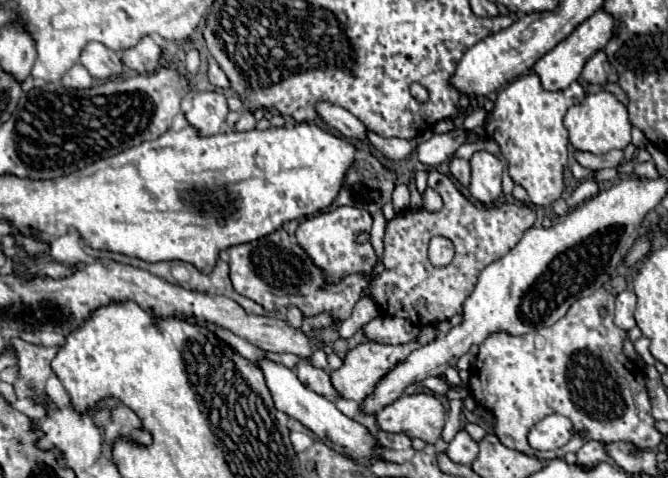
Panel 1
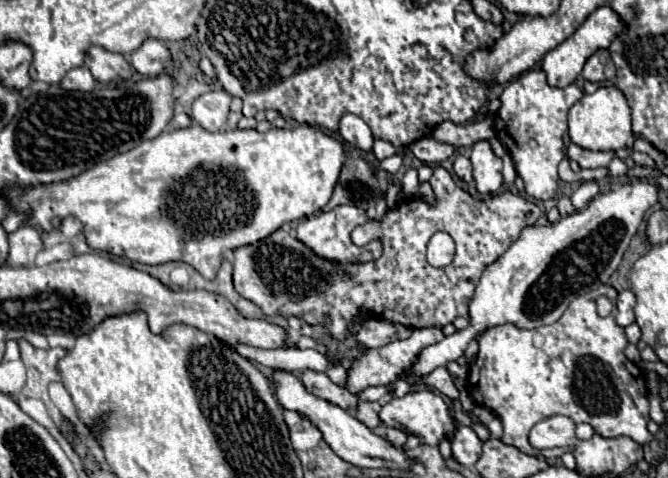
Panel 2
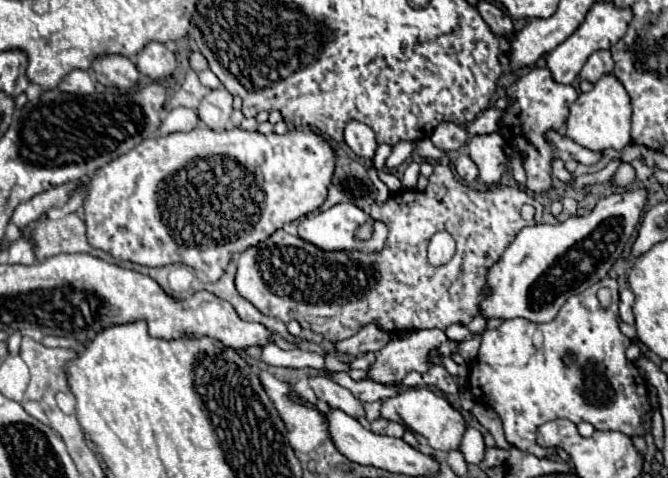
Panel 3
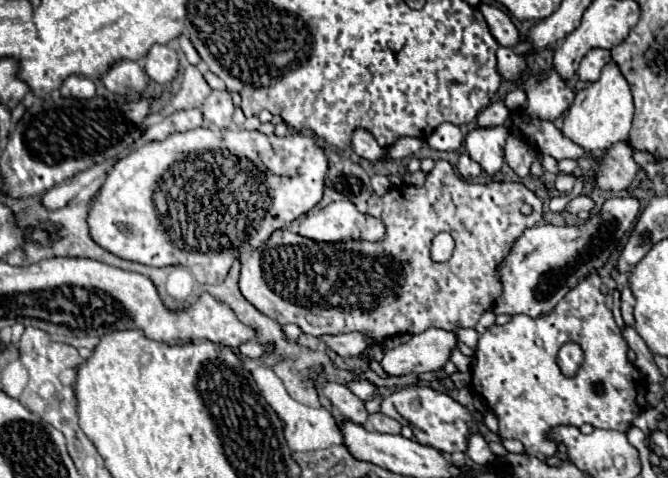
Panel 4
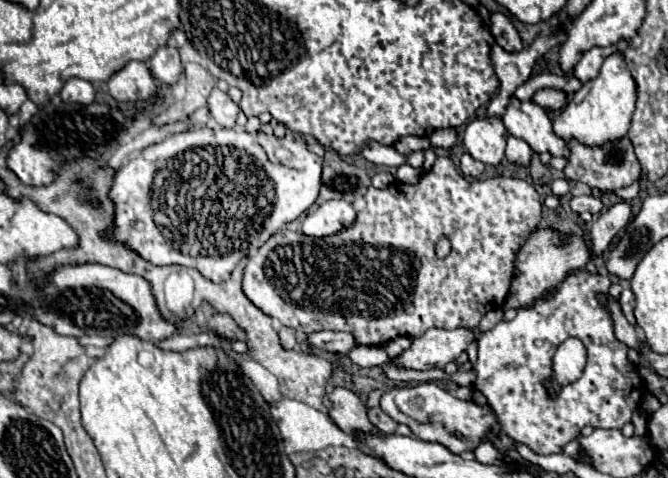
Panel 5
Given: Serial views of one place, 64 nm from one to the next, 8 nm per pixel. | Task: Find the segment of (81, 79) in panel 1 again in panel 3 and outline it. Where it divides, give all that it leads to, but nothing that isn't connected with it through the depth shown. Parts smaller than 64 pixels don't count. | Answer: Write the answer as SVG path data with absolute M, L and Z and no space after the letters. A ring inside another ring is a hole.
M72 70L58 86L62 92L70 94L92 94L94 92L94 78L88 70Z

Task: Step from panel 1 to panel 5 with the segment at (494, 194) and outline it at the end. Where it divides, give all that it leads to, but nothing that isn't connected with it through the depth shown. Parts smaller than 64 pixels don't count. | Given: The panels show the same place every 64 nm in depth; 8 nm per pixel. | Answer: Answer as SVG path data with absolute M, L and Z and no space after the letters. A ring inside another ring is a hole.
M476 118L468 124L464 132L464 146L468 154L486 166L498 166L504 158L506 148L506 128L500 118Z

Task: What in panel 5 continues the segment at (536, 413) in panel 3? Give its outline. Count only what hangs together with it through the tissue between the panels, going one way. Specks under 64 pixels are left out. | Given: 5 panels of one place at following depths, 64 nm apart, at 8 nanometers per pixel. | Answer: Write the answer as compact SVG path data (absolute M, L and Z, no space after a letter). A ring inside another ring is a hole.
M578 272L566 278L562 286L558 286L558 294L550 298L550 302L538 302L538 306L532 306L530 310L518 310L516 318L510 322L498 322L492 330L478 336L478 362L476 362L476 382L474 388L480 390L488 406L498 416L498 424L502 434L510 436L514 442L526 444L534 454L558 454L562 452L562 446L574 440L584 426L592 428L622 428L626 422L632 420L632 414L636 412L640 400L642 400L642 380L636 374L636 368L630 366L626 352L628 346L618 342L614 336L614 322L610 318L608 308L600 302L600 292L610 292L610 278L590 272ZM566 338L578 338L588 350L588 360L584 366L582 376L562 386L562 390L556 396L550 396L548 392L548 380L552 378L552 358L558 348L558 340Z

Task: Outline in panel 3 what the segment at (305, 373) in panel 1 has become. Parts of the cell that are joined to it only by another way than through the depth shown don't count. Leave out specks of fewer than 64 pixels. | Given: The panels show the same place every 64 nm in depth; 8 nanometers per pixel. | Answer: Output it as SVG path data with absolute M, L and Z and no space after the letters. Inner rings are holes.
M310 376L308 382L310 382L310 388L314 390L314 394L320 402L324 402L328 406L334 406L334 408L340 408L342 412L346 412L354 418L364 416L362 402L350 390L342 388L340 384L332 382L326 376Z

